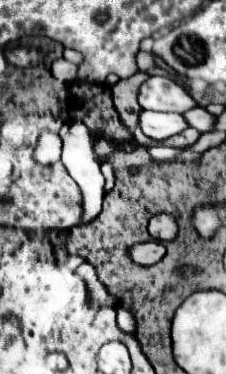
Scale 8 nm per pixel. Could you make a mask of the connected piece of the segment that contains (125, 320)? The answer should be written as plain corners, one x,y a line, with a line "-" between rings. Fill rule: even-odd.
117,305
117,325
121,327
123,333
129,333
129,335
135,335
135,329
137,329
137,321
133,317
133,313
121,305

